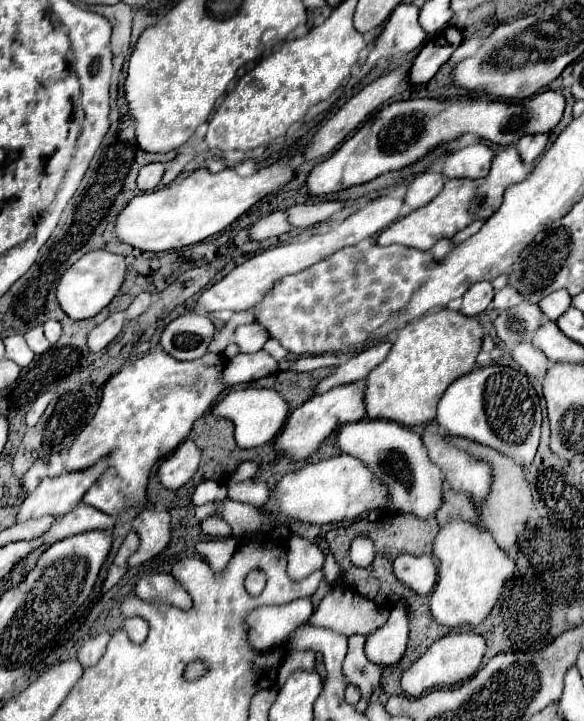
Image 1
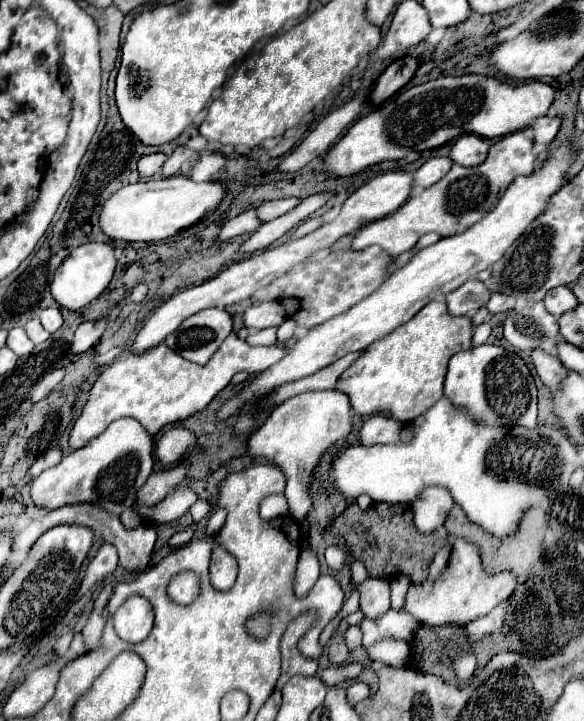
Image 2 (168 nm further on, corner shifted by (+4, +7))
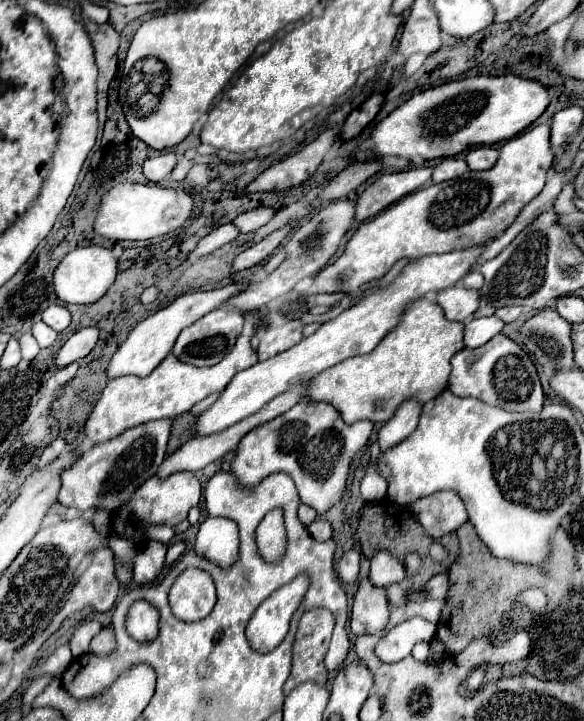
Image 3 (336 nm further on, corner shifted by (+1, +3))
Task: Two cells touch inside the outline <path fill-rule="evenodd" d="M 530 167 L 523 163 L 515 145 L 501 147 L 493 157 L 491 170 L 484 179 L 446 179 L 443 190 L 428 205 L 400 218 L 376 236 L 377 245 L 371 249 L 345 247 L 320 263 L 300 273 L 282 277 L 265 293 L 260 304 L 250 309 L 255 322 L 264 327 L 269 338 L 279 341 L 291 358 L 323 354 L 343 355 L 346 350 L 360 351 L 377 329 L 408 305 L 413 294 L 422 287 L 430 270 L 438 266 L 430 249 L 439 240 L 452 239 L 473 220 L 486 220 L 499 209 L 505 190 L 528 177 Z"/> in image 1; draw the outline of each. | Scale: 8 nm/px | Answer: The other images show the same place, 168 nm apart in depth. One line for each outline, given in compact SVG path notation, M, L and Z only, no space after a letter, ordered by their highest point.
M515 145L501 147L493 157L491 170L484 179L446 179L443 190L428 205L400 218L376 236L379 245L405 245L428 251L439 240L452 239L473 220L486 220L499 209L505 190L528 177L530 167L523 163Z
M373 245L371 249L345 247L320 263L300 273L282 277L265 293L260 304L250 309L255 322L264 327L269 338L279 341L291 358L323 354L343 355L346 350L360 351L377 329L408 305L413 294L422 287L430 270L438 266L430 250L420 251L405 245Z

